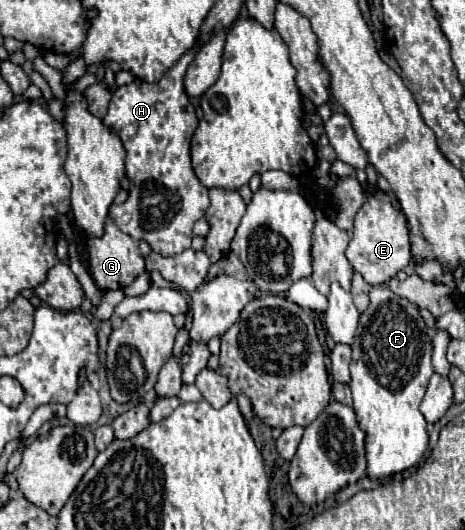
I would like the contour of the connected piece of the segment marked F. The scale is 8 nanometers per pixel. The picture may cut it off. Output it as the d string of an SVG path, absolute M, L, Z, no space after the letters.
M387 285L373 287L369 293L369 307L359 317L359 327L353 343L353 361L351 361L351 393L353 409L361 429L367 431L367 475L371 479L385 479L403 469L413 467L425 455L429 447L427 421L419 411L419 403L425 395L429 377L433 375L431 365L431 335L425 325L425 319L419 313L415 303L395 295Z

